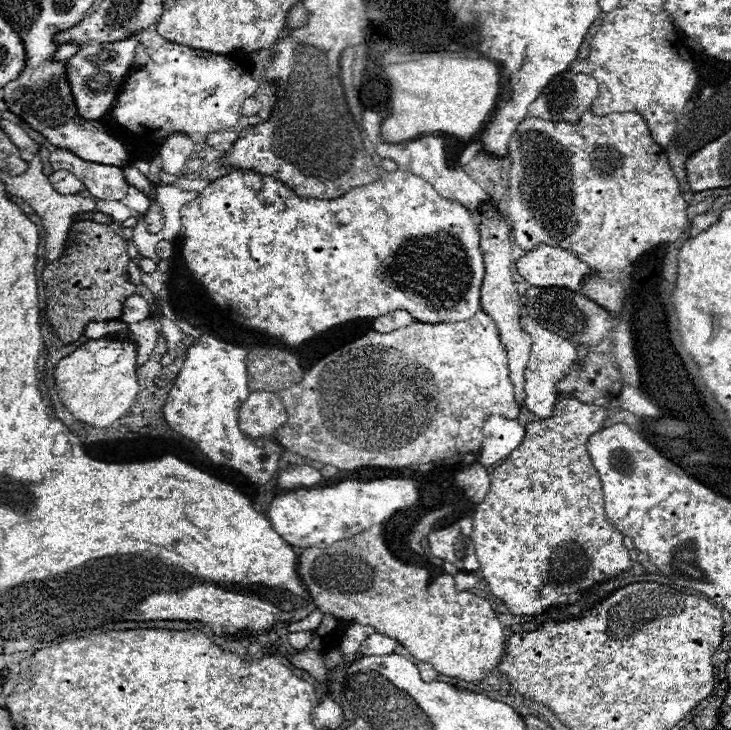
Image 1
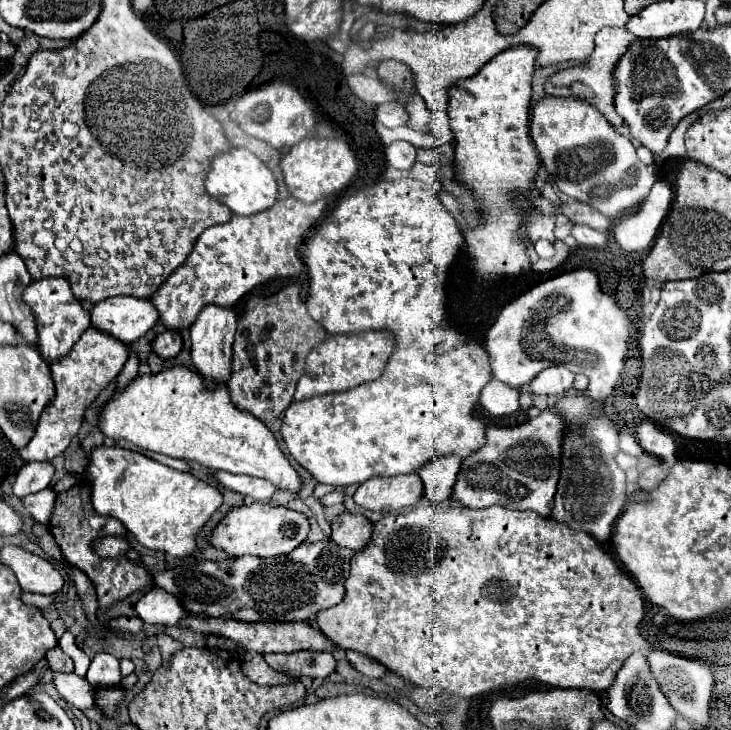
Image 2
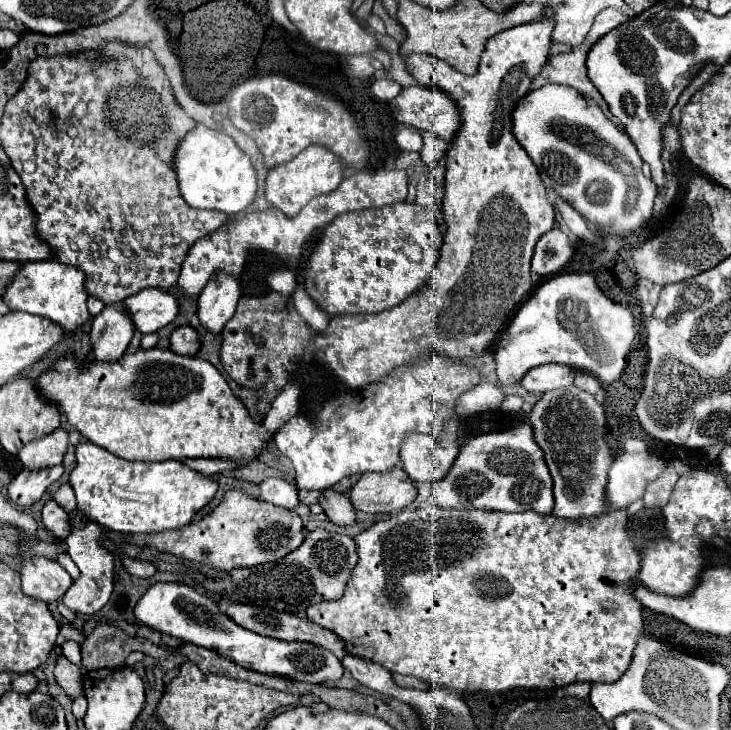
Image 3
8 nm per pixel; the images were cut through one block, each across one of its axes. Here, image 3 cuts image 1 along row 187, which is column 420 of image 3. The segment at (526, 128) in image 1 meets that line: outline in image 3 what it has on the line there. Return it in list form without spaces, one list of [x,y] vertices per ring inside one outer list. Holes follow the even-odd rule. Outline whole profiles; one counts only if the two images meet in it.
[[[424,506],[424,508],[418,508],[418,510],[406,510],[406,512],[400,512],[398,516],[388,518],[388,520],[380,520],[380,522],[372,524],[370,528],[366,528],[364,532],[360,532],[360,534],[354,536],[354,540],[358,544],[358,558],[360,560],[358,560],[356,568],[352,570],[350,582],[346,586],[346,594],[340,600],[330,600],[330,602],[328,600],[322,600],[320,604],[312,604],[306,610],[306,618],[310,622],[316,622],[322,628],[328,628],[328,630],[336,632],[344,640],[348,654],[374,660],[376,664],[384,666],[390,672],[410,674],[410,676],[428,680],[432,684],[436,684],[436,686],[454,688],[458,692],[480,692],[480,690],[484,690],[484,692],[504,692],[504,690],[512,690],[512,688],[542,688],[542,690],[550,690],[550,688],[560,688],[560,686],[566,686],[566,684],[572,684],[572,682],[616,682],[626,672],[626,668],[630,666],[636,640],[638,640],[638,636],[642,634],[642,628],[644,628],[642,604],[632,596],[632,586],[636,584],[636,576],[638,576],[638,570],[640,570],[640,554],[638,554],[638,550],[636,550],[636,546],[634,546],[634,542],[632,542],[632,538],[628,534],[628,528],[626,526],[628,526],[628,514],[626,514],[626,510],[616,510],[616,512],[606,512],[602,516],[576,518],[576,520],[556,518],[554,514],[542,516],[542,514],[534,514],[534,512],[506,514],[506,512],[496,512],[496,510],[442,510],[438,506]]]

